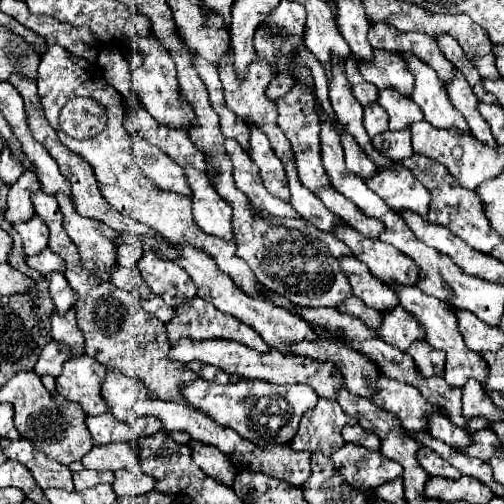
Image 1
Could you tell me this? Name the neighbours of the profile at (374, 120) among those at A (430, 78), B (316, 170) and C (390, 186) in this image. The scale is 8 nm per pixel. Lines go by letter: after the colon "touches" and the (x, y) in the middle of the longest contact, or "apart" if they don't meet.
A: apart
B: apart
C: apart

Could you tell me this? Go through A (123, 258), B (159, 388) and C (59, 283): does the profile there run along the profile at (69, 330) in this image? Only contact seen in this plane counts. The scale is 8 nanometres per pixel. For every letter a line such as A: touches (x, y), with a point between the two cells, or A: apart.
A: apart
B: touches (79, 329)
C: touches (63, 313)

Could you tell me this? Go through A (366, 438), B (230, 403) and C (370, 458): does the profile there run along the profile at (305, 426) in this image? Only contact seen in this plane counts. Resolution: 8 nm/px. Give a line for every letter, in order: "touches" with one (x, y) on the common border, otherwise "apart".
A: touches (342, 429)
B: touches (301, 418)
C: touches (337, 450)

